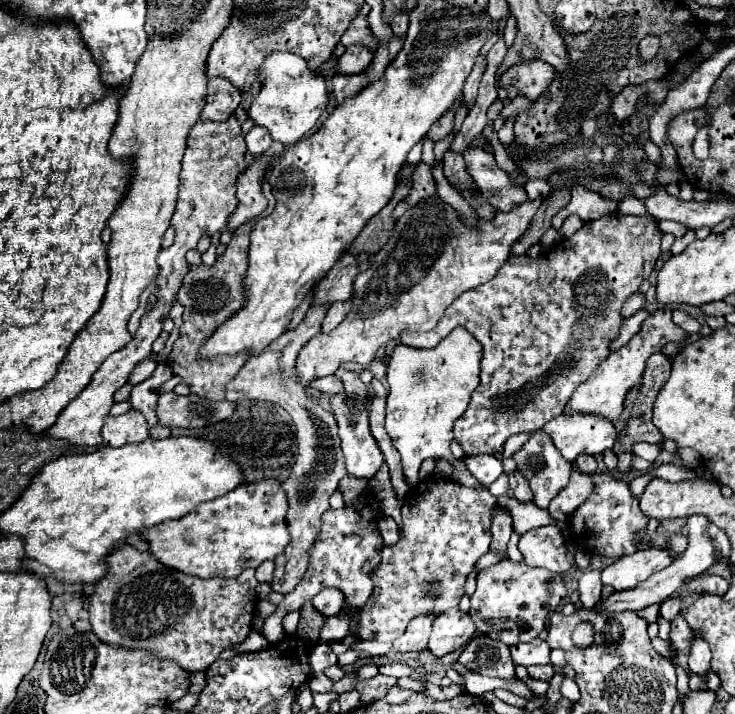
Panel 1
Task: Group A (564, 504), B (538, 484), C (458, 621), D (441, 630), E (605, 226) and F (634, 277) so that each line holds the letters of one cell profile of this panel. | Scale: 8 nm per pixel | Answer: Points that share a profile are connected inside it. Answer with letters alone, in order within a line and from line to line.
A
B
C D
E F

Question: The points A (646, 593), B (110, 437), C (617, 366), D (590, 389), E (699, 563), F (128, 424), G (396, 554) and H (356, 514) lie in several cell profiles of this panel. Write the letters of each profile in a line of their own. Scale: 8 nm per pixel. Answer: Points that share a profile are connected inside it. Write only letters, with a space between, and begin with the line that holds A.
A E
B F
C D
G
H

